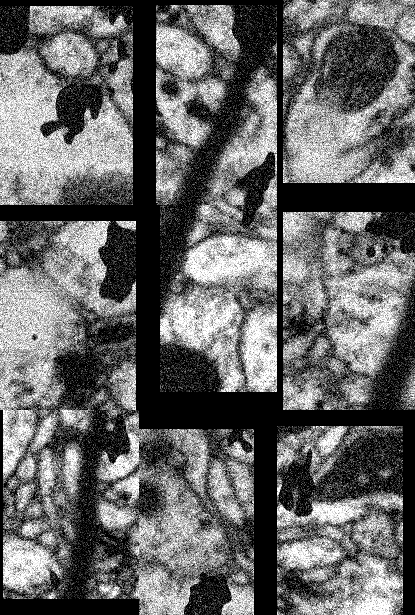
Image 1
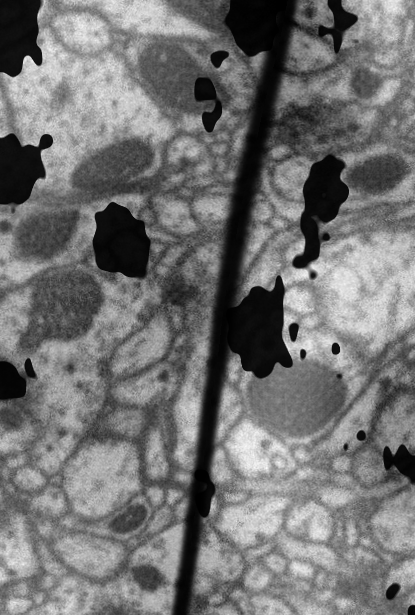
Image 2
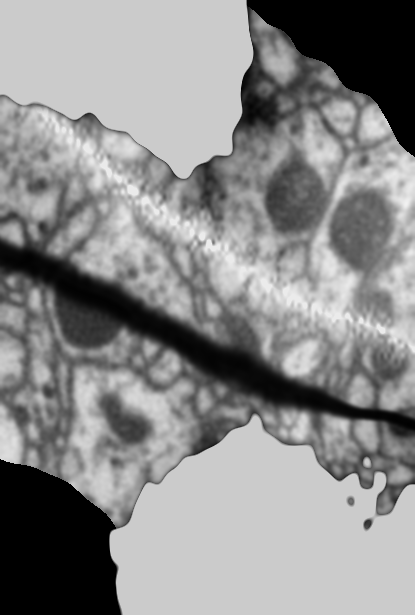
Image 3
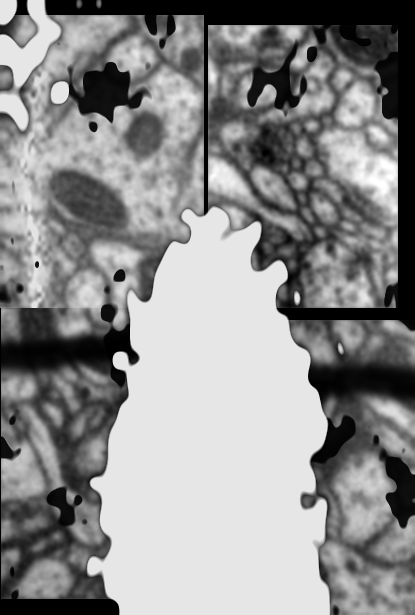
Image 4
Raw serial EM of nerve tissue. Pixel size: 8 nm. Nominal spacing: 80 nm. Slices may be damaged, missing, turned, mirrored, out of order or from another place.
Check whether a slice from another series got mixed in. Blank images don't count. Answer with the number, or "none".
none

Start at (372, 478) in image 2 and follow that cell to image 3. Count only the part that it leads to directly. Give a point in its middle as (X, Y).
(12, 317)

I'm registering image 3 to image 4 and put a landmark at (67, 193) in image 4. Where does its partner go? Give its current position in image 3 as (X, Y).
(383, 364)

